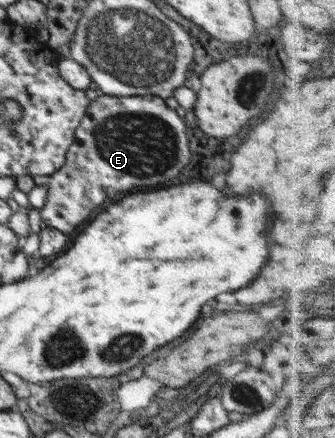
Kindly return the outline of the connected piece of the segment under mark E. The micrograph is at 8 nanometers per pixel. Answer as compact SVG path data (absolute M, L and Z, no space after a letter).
M103 93L91 101L87 114L80 121L73 143L69 146L65 164L47 177L47 200L39 210L44 227L58 229L63 233L73 233L81 223L85 223L91 213L103 207L111 199L121 199L123 195L167 183L177 177L179 171L189 163L189 139L187 129L181 117L165 105L161 97L147 94L145 96L111 97Z

